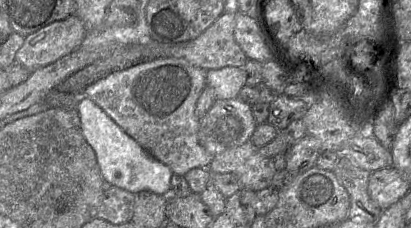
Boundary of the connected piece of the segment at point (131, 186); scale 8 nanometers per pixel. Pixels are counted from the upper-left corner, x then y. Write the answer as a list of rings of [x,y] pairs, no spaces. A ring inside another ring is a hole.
[[[79,97],[77,111],[86,141],[96,154],[101,175],[109,185],[132,193],[149,190],[159,195],[168,196],[171,191],[172,170],[140,146],[127,135],[91,98]]]

